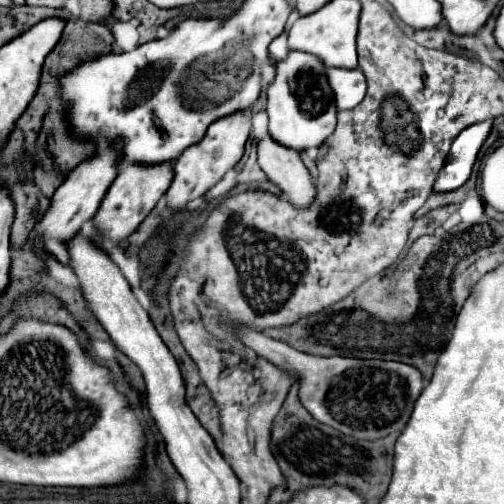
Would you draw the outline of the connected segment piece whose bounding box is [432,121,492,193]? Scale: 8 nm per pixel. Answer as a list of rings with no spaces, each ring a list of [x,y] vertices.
[[[482,121],[476,125],[470,125],[464,129],[452,143],[452,149],[448,153],[448,159],[438,173],[434,181],[434,193],[448,193],[458,187],[462,187],[472,173],[472,165],[476,161],[476,155],[488,137],[492,127],[492,121]]]

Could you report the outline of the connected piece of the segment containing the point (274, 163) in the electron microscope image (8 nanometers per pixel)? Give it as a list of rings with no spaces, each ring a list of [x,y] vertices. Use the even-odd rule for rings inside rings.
[[[266,137],[258,143],[258,163],[272,183],[276,183],[286,199],[298,207],[306,209],[316,197],[316,183],[300,159],[300,153],[278,145],[274,139]]]

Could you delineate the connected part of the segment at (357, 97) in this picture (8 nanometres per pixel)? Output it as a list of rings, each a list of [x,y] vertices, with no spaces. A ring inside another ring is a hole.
[[[326,69],[326,79],[330,81],[330,89],[334,93],[338,111],[354,109],[366,95],[366,79],[360,69]]]

